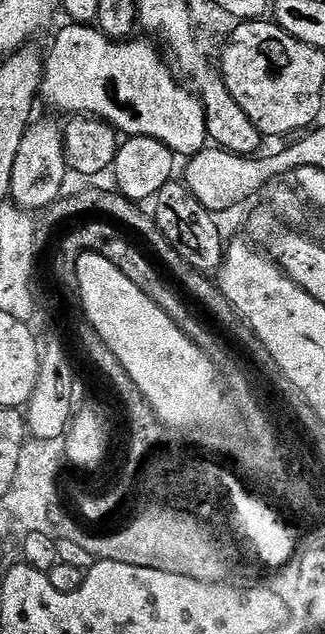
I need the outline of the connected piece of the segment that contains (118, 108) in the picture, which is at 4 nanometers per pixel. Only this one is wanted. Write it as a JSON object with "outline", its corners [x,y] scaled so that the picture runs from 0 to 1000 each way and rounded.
{"outline":[[[203,39],[138,85],[138,118],[123,147],[132,161],[191,174],[200,183],[265,181],[311,188],[385,215],[489,221],[545,246],[591,246],[634,233],[643,210],[618,158],[551,132],[480,71],[471,74],[458,66],[425,63],[351,63],[283,39]]]}

